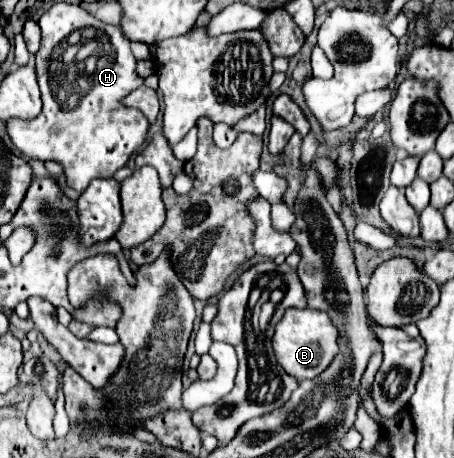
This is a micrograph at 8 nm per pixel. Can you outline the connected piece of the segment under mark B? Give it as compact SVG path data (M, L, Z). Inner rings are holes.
M288 308L284 318L276 324L276 332L272 336L272 348L276 360L286 370L286 374L294 376L296 380L310 380L316 378L320 372L324 372L324 368L336 356L338 352L336 340L338 340L338 332L332 326L326 312L318 312L310 308L304 310Z

